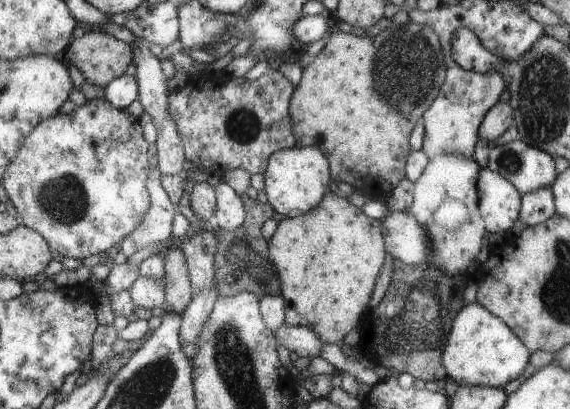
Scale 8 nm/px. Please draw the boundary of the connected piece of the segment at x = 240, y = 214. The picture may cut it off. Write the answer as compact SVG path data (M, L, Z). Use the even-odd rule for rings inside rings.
M221 179L213 180L216 207L213 223L221 230L231 232L245 221L245 213L240 196Z

